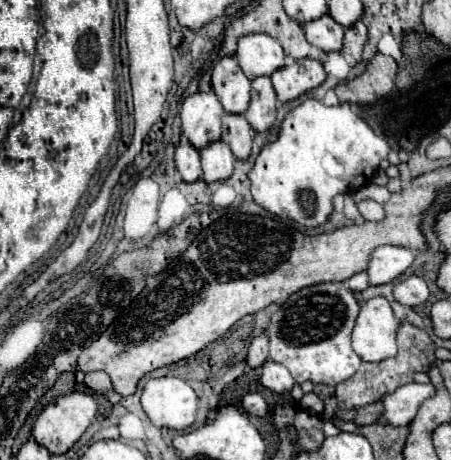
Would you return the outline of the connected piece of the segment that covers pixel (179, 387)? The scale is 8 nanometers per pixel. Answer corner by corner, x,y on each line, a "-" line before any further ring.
168,366
166,378
146,382
142,390
142,406
154,426
186,430
196,420
198,396
188,382
184,382
184,376
170,370
172,368

